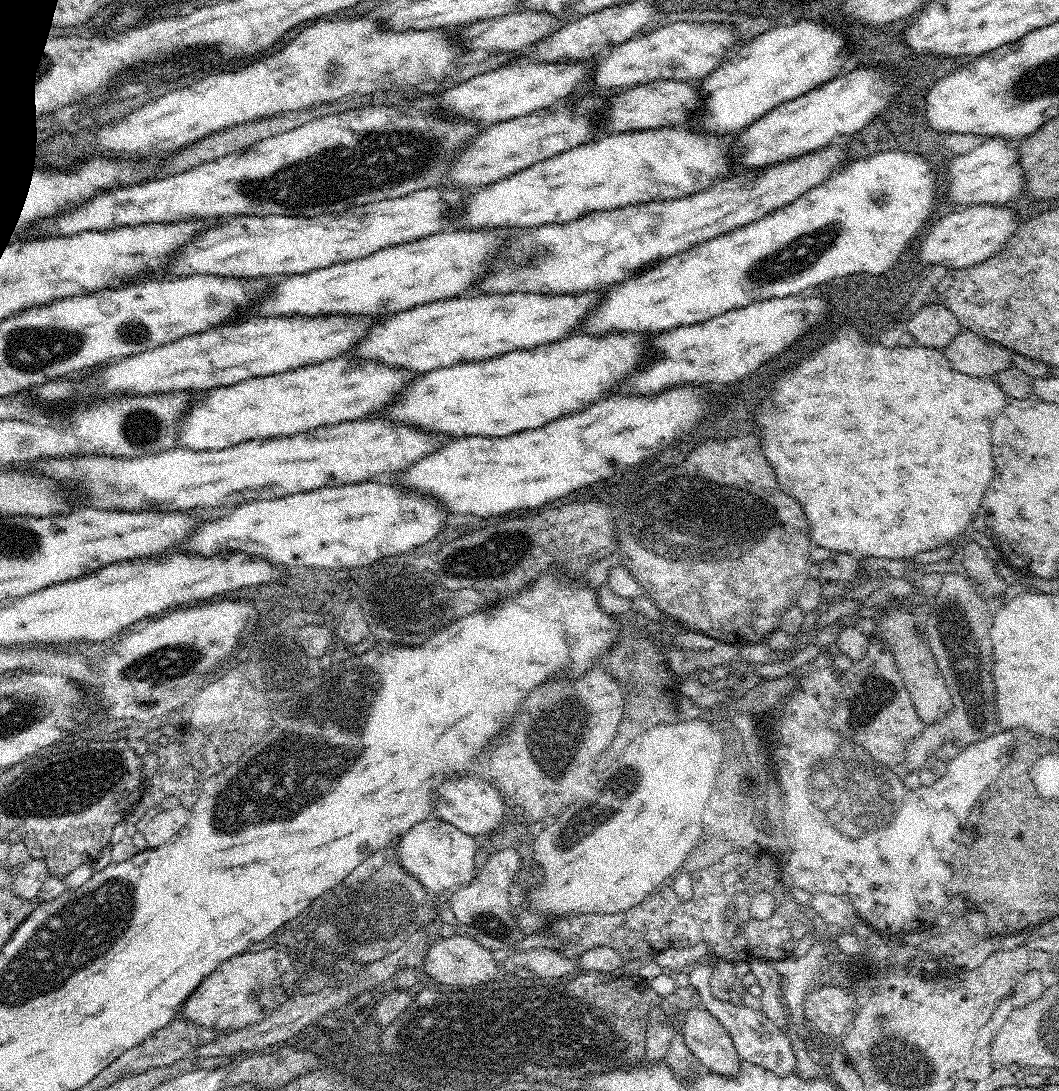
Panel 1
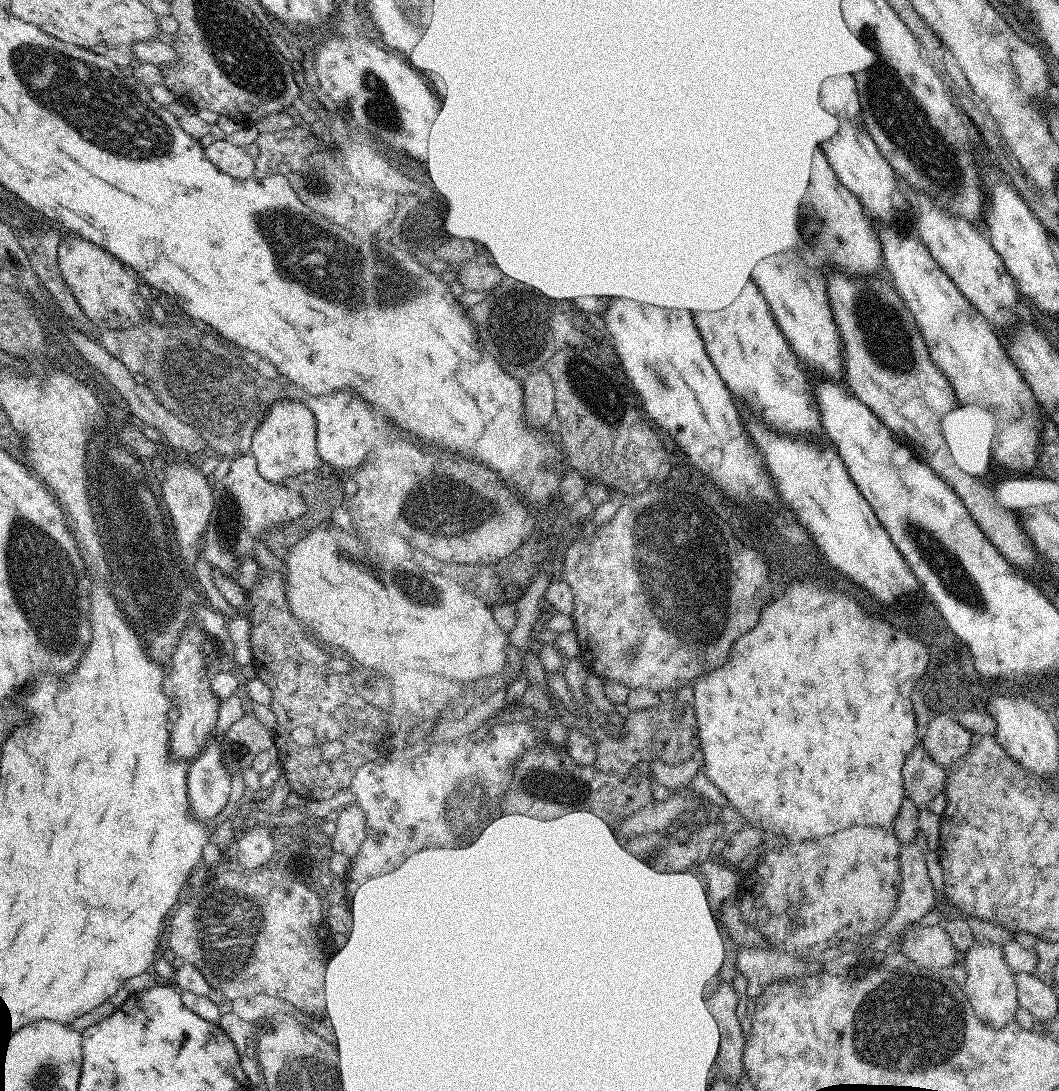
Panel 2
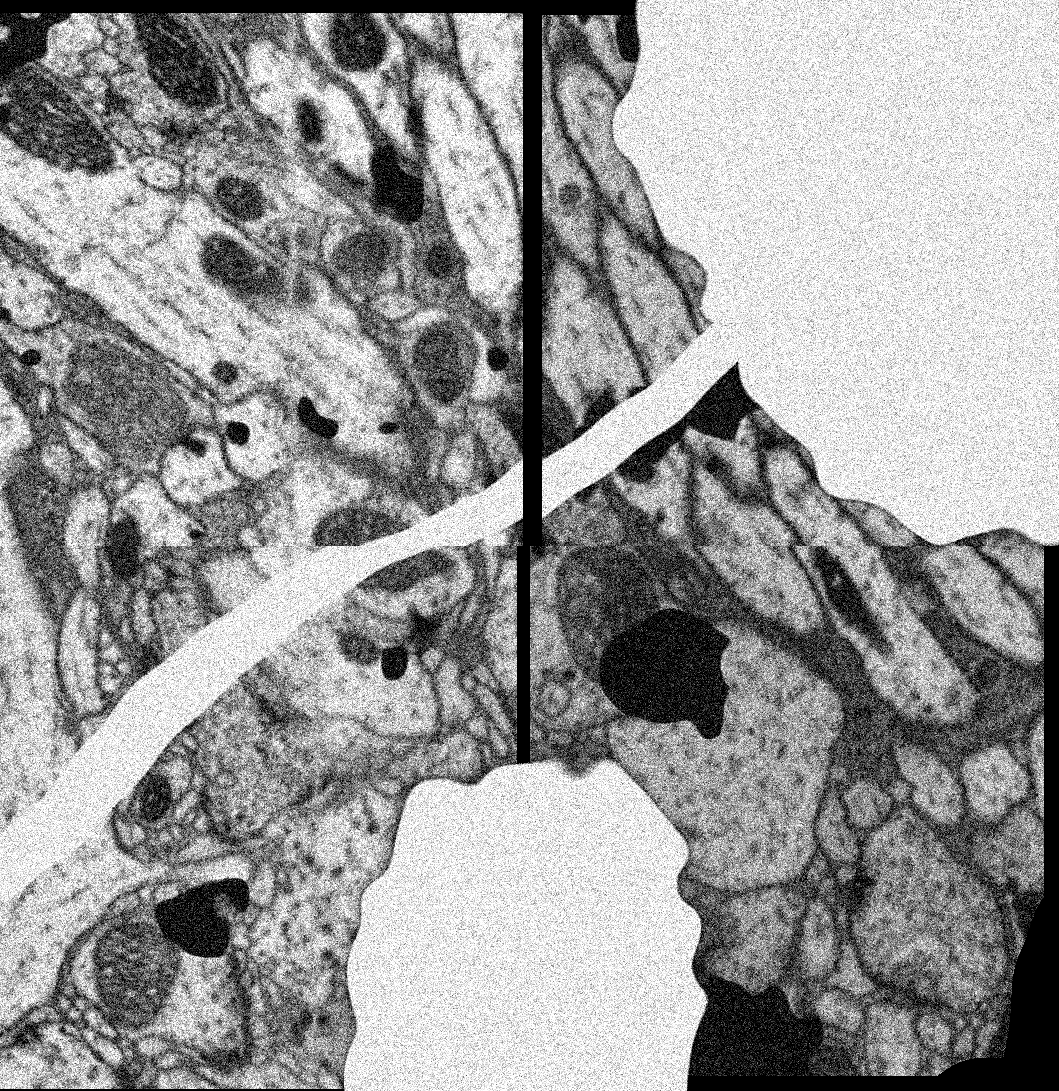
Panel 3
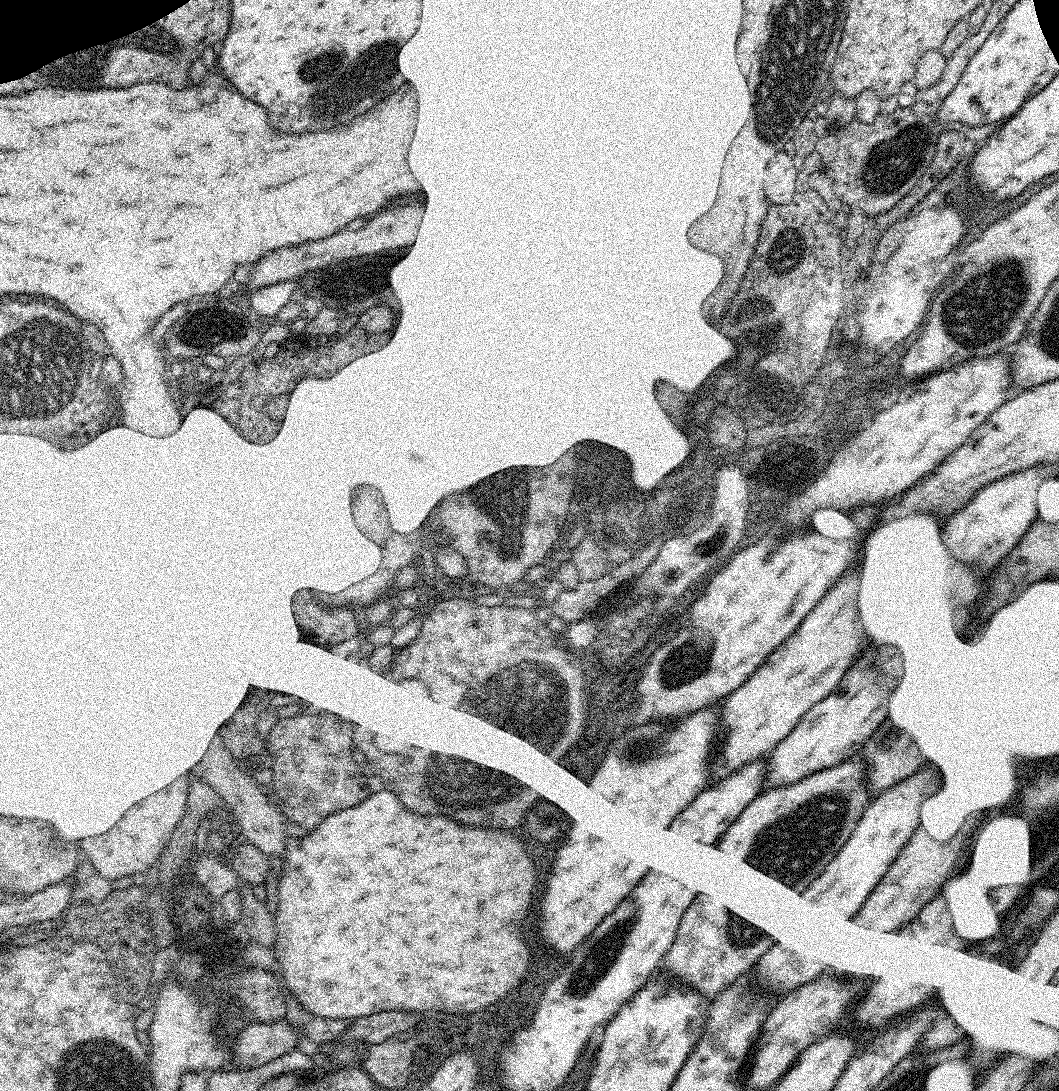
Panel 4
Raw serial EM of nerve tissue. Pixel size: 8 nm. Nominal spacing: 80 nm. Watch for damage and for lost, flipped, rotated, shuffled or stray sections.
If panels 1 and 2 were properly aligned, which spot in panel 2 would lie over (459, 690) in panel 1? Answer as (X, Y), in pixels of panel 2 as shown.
(450, 399)

